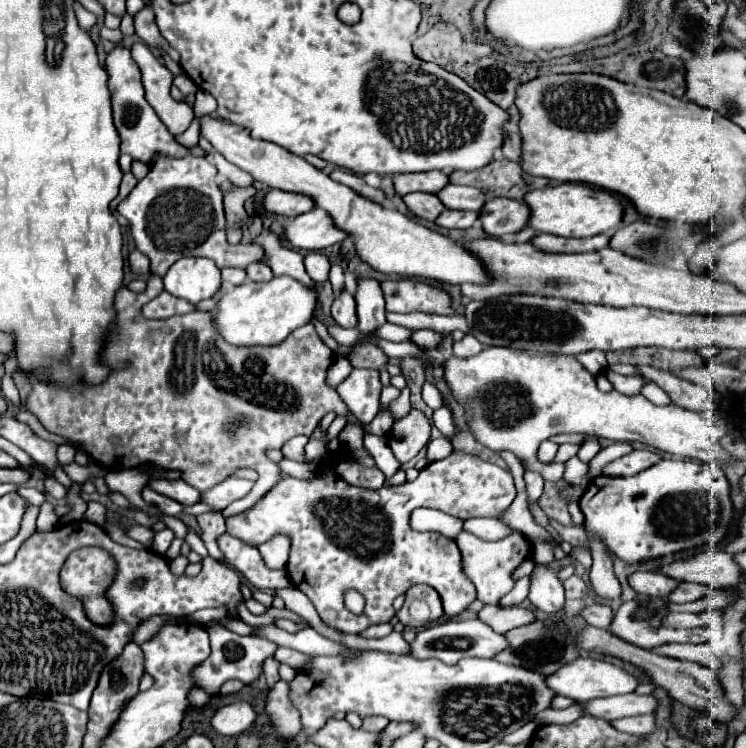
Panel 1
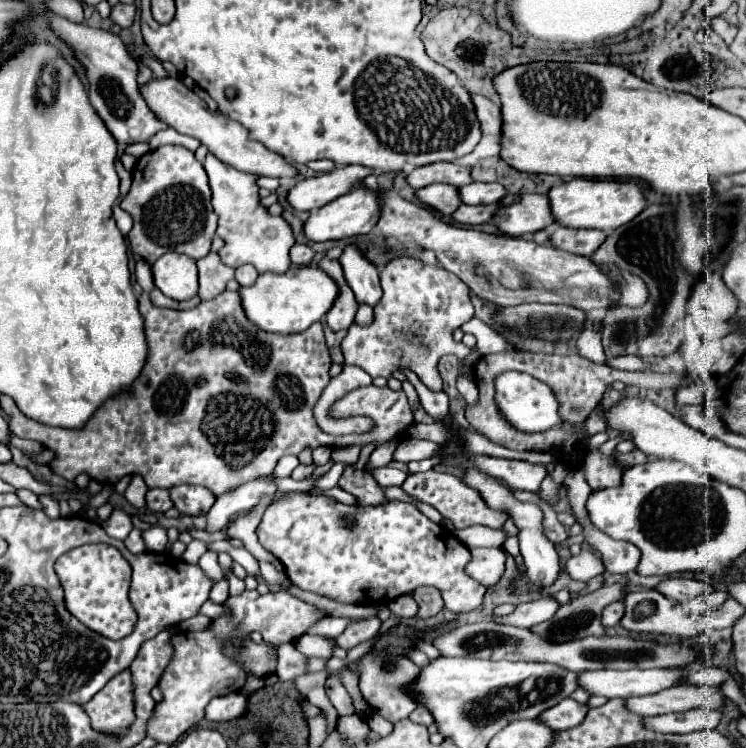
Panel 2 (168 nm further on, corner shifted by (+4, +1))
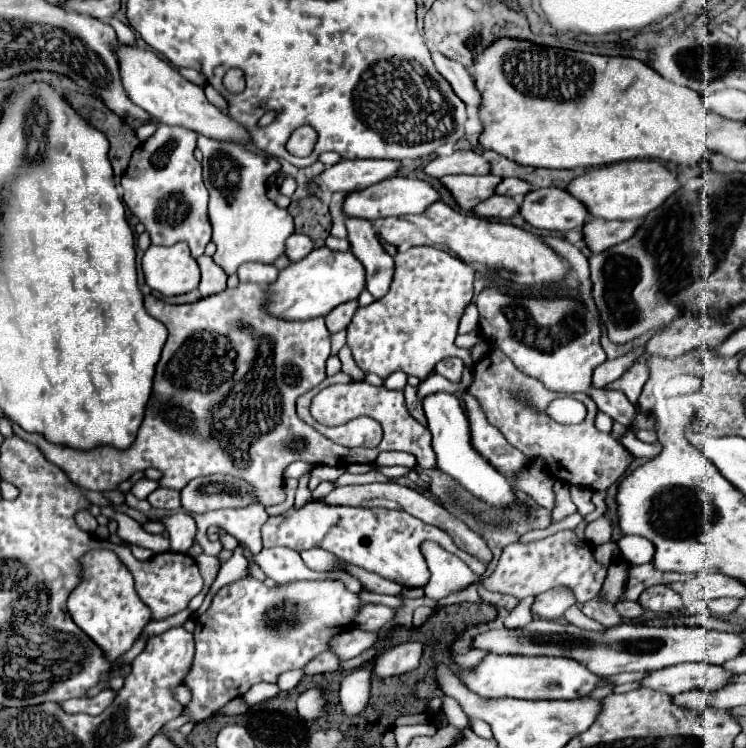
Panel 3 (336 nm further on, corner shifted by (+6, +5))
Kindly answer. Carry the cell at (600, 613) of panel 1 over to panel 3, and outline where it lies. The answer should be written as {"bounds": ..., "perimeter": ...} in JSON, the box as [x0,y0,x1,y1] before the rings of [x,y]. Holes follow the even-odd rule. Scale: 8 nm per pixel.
{"bounds":[616,601,646,619],"perimeter":[[[622,601],[620,605],[616,605],[616,611],[620,617],[632,617],[632,619],[646,613],[646,609],[638,601]]]}

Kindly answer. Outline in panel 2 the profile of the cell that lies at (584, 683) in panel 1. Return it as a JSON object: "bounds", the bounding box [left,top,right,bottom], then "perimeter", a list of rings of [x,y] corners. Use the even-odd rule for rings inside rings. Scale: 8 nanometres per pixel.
{"bounds":[576,669,686,699],"perimeter":[[[598,669],[576,673],[576,681],[578,687],[588,691],[590,695],[602,695],[606,699],[624,699],[668,689],[676,685],[676,681],[680,681],[684,675],[686,673],[678,669]]]}

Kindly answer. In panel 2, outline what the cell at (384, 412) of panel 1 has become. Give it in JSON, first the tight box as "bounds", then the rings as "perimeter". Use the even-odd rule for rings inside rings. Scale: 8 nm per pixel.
{"bounds":[331,446,360,464],"perimeter":[[[349,446],[344,448],[334,447],[331,458],[336,462],[355,464],[359,459],[360,452],[360,446]]]}

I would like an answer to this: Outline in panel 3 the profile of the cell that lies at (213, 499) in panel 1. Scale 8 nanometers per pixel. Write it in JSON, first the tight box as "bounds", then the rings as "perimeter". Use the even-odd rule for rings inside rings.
{"bounds":[286,461,314,479],"perimeter":[[[296,461],[296,463],[292,463],[292,465],[286,469],[286,477],[300,479],[302,475],[310,473],[312,469],[314,469],[314,465],[310,465],[310,463],[302,463],[302,461]]]}

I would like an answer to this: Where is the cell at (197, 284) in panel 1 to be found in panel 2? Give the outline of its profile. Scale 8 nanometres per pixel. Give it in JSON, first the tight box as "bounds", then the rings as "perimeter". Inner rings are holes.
{"bounds":[154,253,198,299],"perimeter":[[[166,253],[154,265],[154,283],[170,299],[192,299],[198,295],[198,267],[196,261],[180,255]]]}

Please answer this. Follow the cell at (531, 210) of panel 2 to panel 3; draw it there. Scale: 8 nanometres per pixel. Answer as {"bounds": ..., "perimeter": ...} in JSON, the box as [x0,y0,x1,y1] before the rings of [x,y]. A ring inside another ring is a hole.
{"bounds":[520,187,590,233],"perimeter":[[[558,187],[534,189],[528,193],[520,205],[520,215],[536,229],[558,233],[580,229],[590,217],[582,201]]]}

